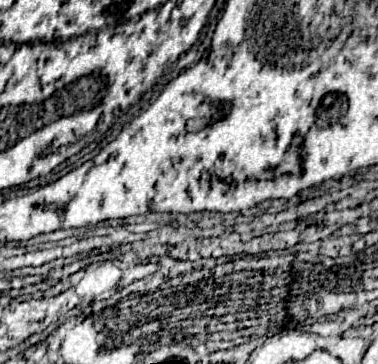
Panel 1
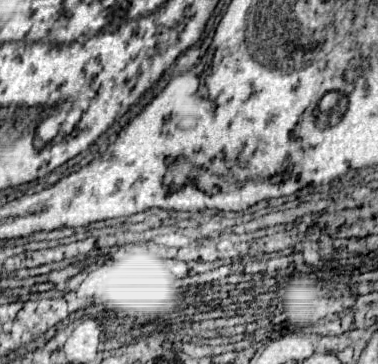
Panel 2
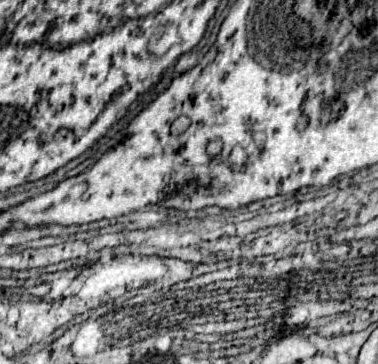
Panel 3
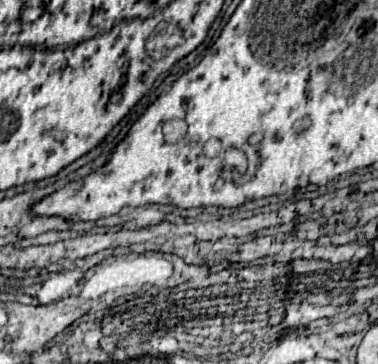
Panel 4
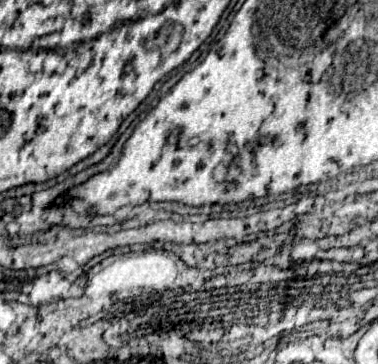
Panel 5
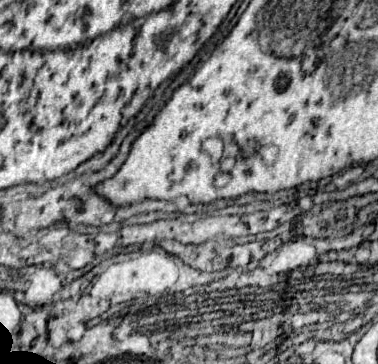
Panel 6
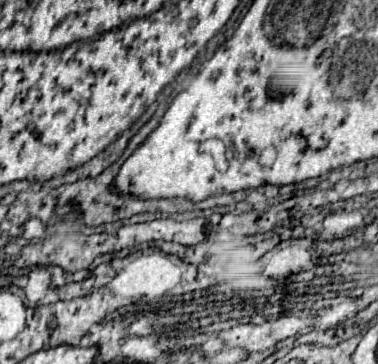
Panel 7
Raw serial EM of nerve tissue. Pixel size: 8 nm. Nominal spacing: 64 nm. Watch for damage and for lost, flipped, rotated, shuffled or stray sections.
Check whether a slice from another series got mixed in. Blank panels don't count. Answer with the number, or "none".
none

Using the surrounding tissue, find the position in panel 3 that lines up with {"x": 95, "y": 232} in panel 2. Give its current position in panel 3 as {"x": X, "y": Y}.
{"x": 95, "y": 232}

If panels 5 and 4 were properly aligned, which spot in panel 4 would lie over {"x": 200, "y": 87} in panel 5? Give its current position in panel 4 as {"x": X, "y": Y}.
{"x": 200, "y": 87}

